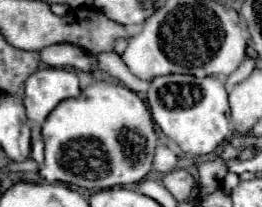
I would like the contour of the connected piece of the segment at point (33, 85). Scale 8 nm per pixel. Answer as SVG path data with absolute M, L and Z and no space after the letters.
M38 69L24 81L24 107L26 115L34 123L42 123L48 113L68 97L80 93L78 77L70 69Z

